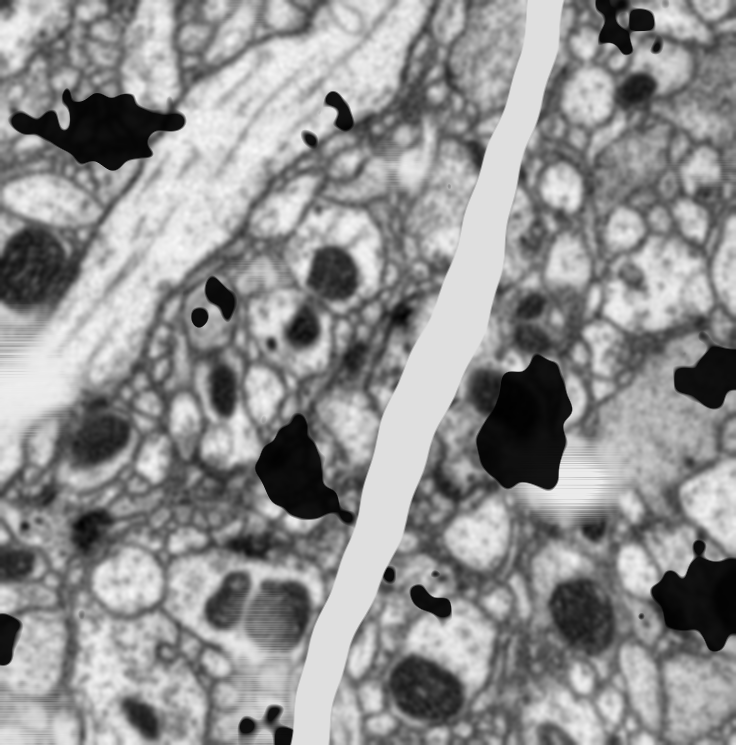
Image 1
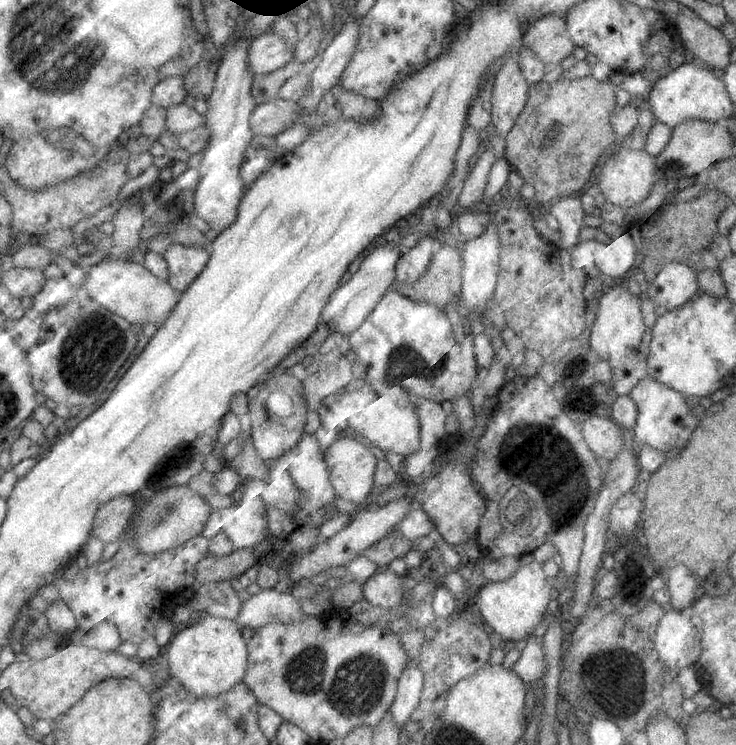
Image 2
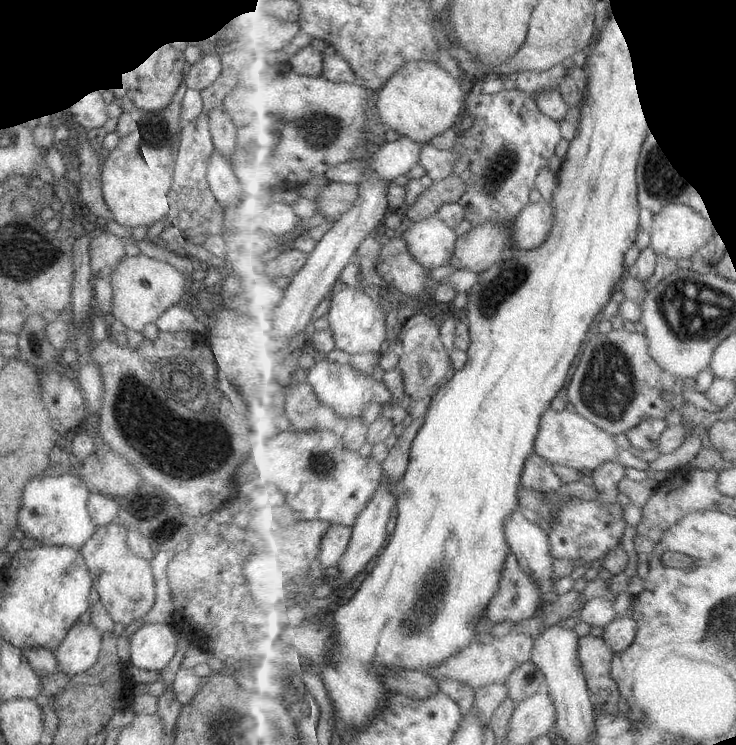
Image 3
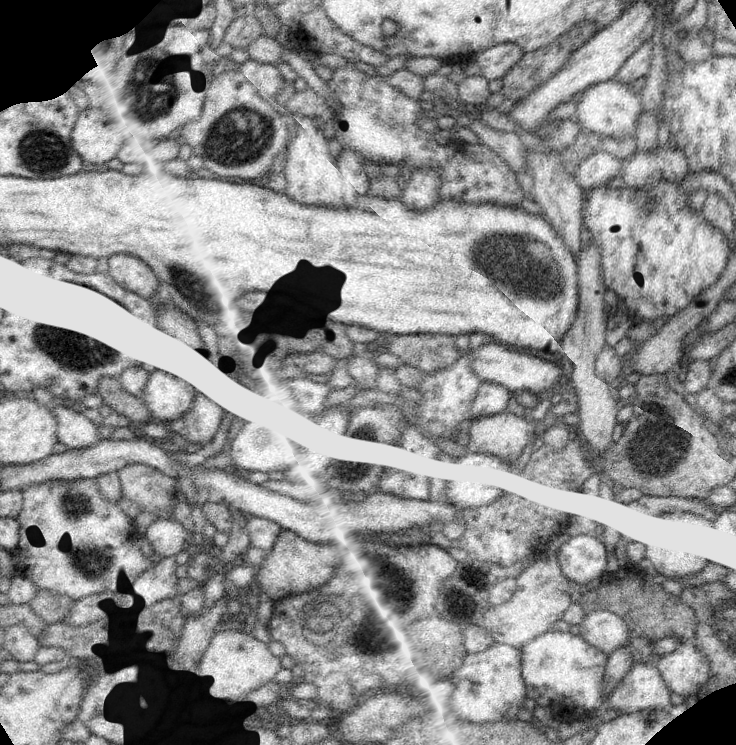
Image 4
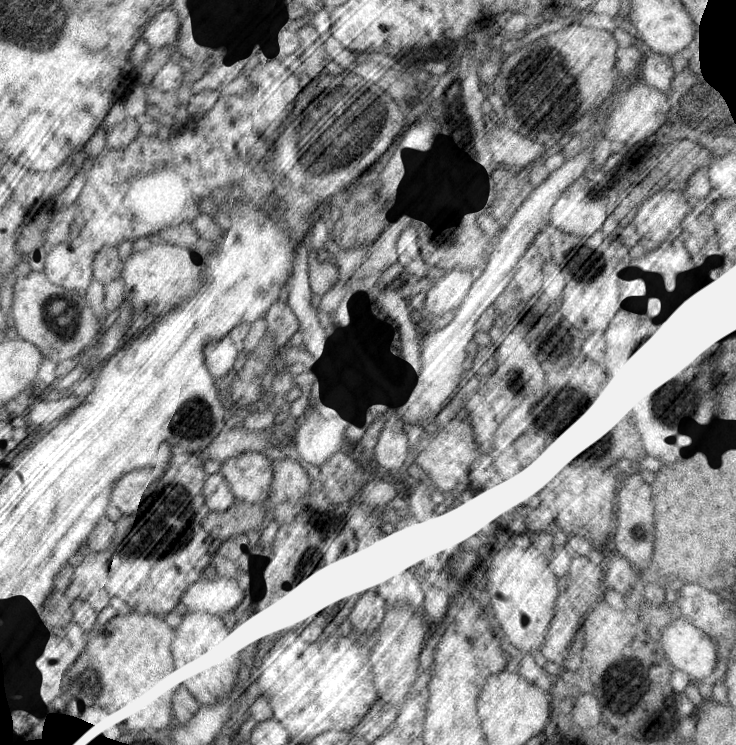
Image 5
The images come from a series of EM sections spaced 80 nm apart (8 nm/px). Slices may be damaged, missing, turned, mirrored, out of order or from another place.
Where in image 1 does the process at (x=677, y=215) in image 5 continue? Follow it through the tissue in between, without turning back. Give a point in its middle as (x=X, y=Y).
(x=625, y=228)

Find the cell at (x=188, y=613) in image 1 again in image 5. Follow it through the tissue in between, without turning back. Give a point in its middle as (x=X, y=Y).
(x=320, y=688)

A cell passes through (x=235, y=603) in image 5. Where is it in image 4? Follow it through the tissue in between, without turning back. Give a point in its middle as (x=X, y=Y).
(x=77, y=432)

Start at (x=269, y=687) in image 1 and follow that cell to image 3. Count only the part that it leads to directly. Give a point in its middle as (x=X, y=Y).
(x=241, y=103)

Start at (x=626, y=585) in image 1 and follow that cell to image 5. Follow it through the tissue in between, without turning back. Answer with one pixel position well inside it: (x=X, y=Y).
(x=689, y=650)

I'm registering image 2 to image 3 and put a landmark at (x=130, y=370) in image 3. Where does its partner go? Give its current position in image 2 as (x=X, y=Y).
(x=560, y=533)

